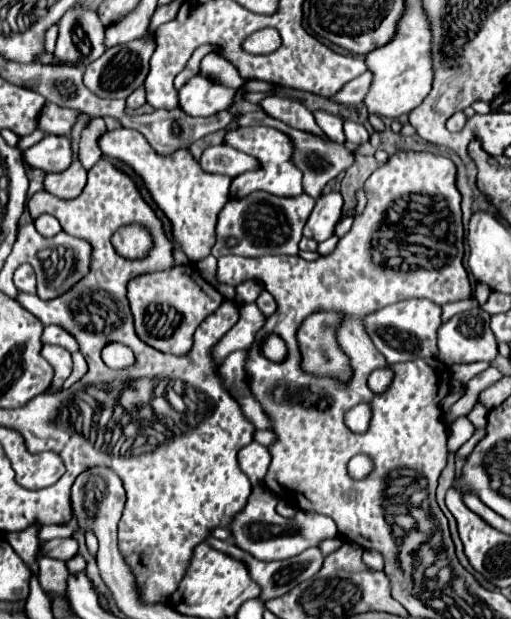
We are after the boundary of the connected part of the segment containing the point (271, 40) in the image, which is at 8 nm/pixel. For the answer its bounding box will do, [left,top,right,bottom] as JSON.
[241,28,281,53]

